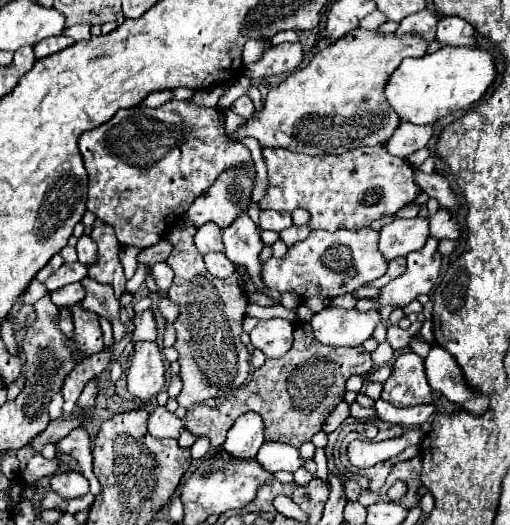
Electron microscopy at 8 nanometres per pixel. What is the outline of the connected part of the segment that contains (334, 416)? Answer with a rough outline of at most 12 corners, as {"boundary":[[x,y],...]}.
{"boundary":[[338,403],[328,415],[324,429],[338,429],[348,417],[348,403]]}

